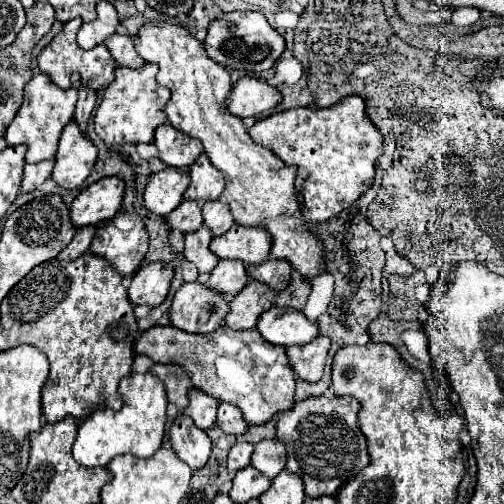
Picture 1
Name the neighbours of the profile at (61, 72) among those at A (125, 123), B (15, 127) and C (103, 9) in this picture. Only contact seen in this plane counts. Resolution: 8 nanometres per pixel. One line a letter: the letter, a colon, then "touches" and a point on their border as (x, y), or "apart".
A: touches (113, 77)
B: touches (58, 84)
C: touches (79, 43)

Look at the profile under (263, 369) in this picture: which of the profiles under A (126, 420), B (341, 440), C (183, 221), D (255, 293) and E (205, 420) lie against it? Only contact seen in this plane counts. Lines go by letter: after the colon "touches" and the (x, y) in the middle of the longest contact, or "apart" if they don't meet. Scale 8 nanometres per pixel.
A: touches (163, 384)
B: touches (285, 410)
C: apart
D: touches (239, 329)
E: touches (203, 392)

